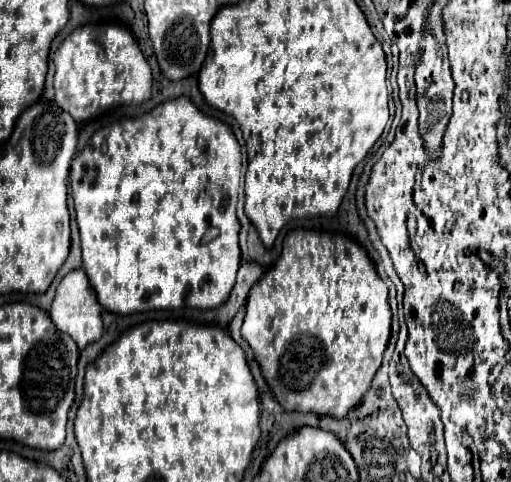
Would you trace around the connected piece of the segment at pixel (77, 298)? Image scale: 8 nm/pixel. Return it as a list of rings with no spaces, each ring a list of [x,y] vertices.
[[[80,268],[80,270],[72,270],[68,272],[58,290],[56,290],[56,296],[54,296],[54,302],[52,302],[52,310],[50,310],[50,318],[52,322],[56,324],[56,328],[60,328],[60,332],[72,336],[72,340],[76,340],[78,348],[86,348],[88,344],[100,340],[102,336],[102,316],[100,316],[100,304],[96,300],[96,292],[90,288],[88,284],[88,278],[86,278],[86,272]]]

